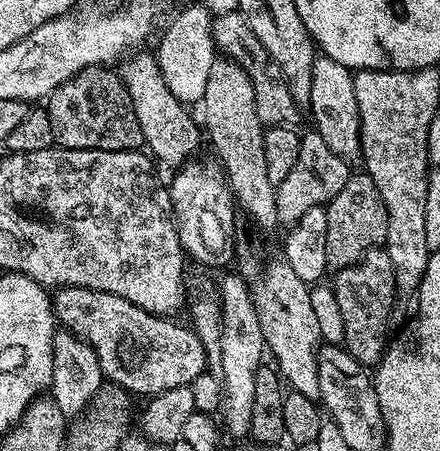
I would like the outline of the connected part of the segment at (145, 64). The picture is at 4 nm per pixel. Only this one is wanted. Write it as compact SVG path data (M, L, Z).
M135 52L121 66L120 76L124 87L130 93L147 150L157 162L160 160L166 165L180 167L197 151L200 139L202 141L202 129L199 122L195 122L188 113L189 108L170 93L155 56L151 52L146 52Z

